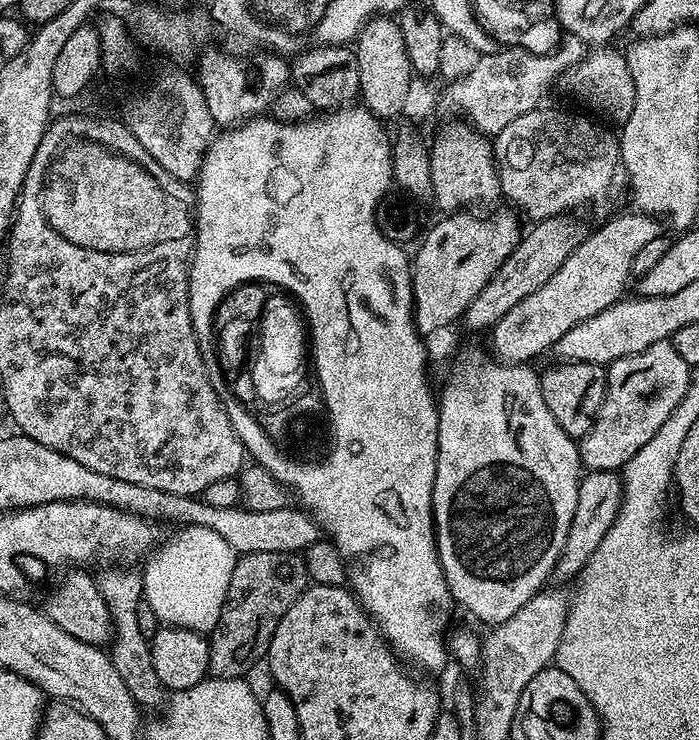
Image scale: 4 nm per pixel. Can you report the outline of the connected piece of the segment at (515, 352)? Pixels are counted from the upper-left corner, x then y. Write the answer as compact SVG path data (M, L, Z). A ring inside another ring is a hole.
M635 210L627 211L606 221L601 228L593 232L591 229L546 286L538 286L534 294L518 302L514 310L506 310L502 319L492 325L491 355L495 359L506 364L528 364L535 356L555 346L566 330L574 330L574 326L594 318L594 314L606 310L625 295L624 287L628 280L633 279L630 265L634 263L638 249L662 232L662 224L657 217Z

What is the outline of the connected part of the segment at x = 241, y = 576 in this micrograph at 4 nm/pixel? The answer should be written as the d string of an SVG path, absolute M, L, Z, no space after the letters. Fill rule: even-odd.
M267 552L243 554L237 559L234 574L230 574L230 586L222 614L210 633L208 671L218 680L239 680L247 677L256 659L267 657L270 638L282 622L282 614L298 602L298 598L310 587L303 555L294 552Z

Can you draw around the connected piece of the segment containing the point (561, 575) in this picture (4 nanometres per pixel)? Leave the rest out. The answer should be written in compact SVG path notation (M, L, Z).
M585 471L580 477L578 486L578 506L574 506L574 522L570 522L570 534L562 546L562 554L558 558L551 579L557 580L557 585L564 585L566 580L579 577L586 562L592 561L594 550L602 546L602 538L614 526L614 518L618 518L624 501L624 481L616 472Z

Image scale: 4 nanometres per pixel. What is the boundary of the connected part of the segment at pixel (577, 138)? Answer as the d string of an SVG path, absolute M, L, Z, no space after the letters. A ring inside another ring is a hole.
M537 106L529 110L526 114L522 114L522 118L514 118L514 122L510 122L510 126L506 126L506 130L502 130L496 137L494 137L494 155L496 158L496 173L500 176L500 194L501 197L506 201L507 199L509 200L511 207L515 209L517 213L523 214L525 217L526 215L529 216L529 221L535 222L537 220L544 220L547 216L562 216L565 214L572 214L575 213L577 210L575 208L584 208L587 206L588 203L591 202L591 200L600 200L603 198L604 195L607 194L608 192L608 187L611 186L612 184L612 179L615 178L616 176L616 168L618 172L618 165L620 164L620 142L617 136L617 133L615 131L611 132L610 129L608 128L603 128L608 127L605 126L603 123L600 124L595 124L594 121L591 120L593 117L591 115L588 116L579 116L578 113L576 112L563 112L562 109L560 108L544 108L545 106Z

